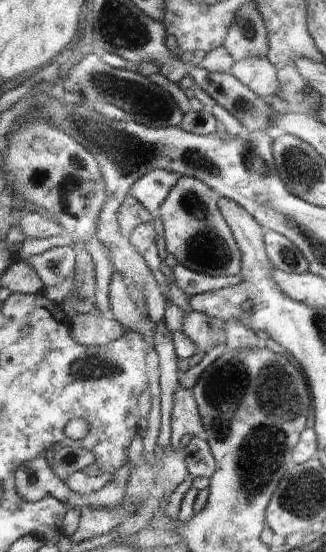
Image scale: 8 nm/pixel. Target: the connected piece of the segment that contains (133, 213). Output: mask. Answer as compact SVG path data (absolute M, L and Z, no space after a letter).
M127 196L126 204L120 209L120 228L130 238L140 225L153 223L158 235L158 246L162 260L167 259L167 238L164 219L161 214L152 212L140 199Z

